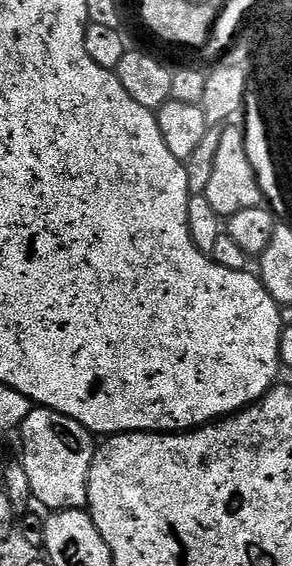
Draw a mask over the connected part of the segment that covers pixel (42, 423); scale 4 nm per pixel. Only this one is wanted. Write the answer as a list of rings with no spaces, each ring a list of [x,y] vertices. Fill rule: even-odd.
[[[34,407],[21,424],[19,462],[26,469],[32,500],[45,511],[85,509],[89,504],[89,476],[97,453],[94,434],[78,421],[54,409]]]

